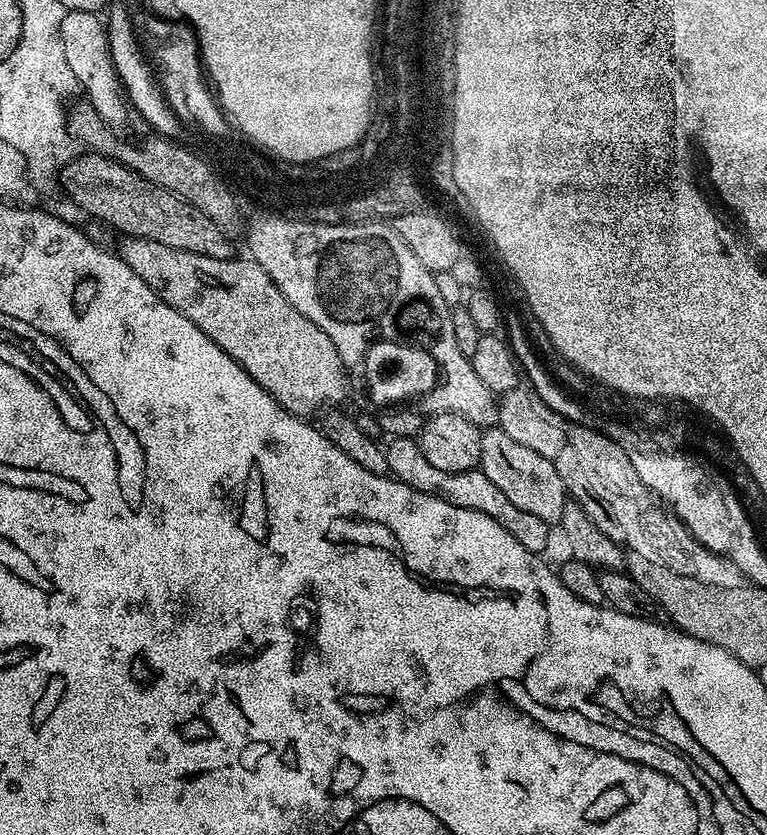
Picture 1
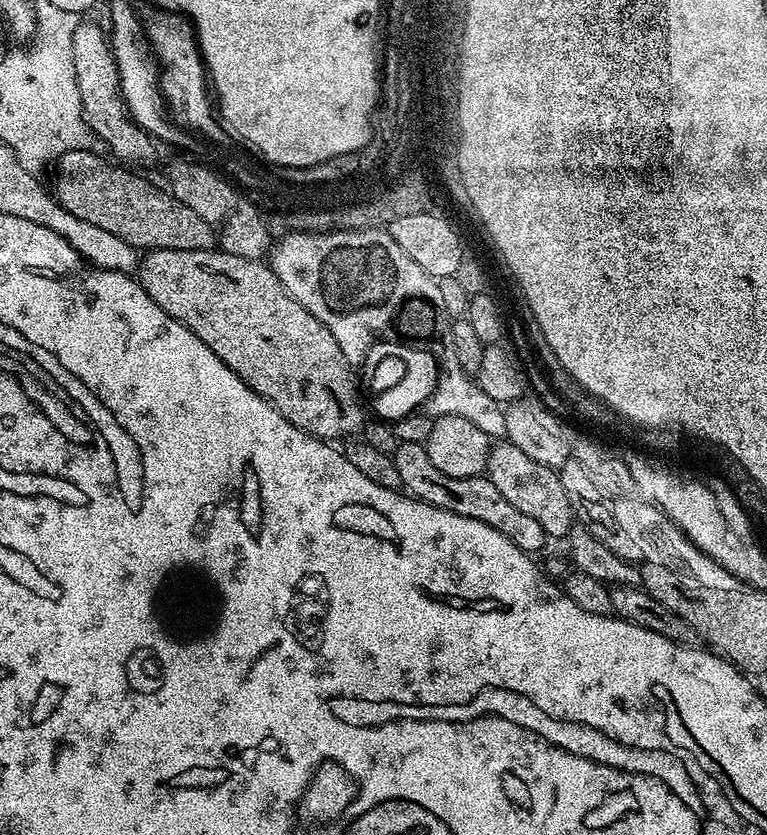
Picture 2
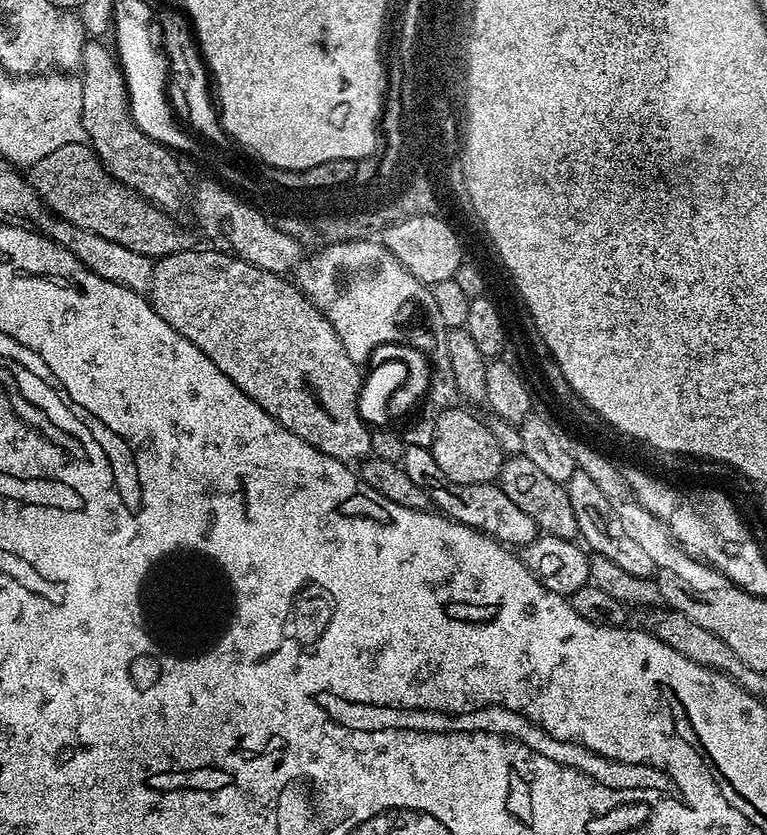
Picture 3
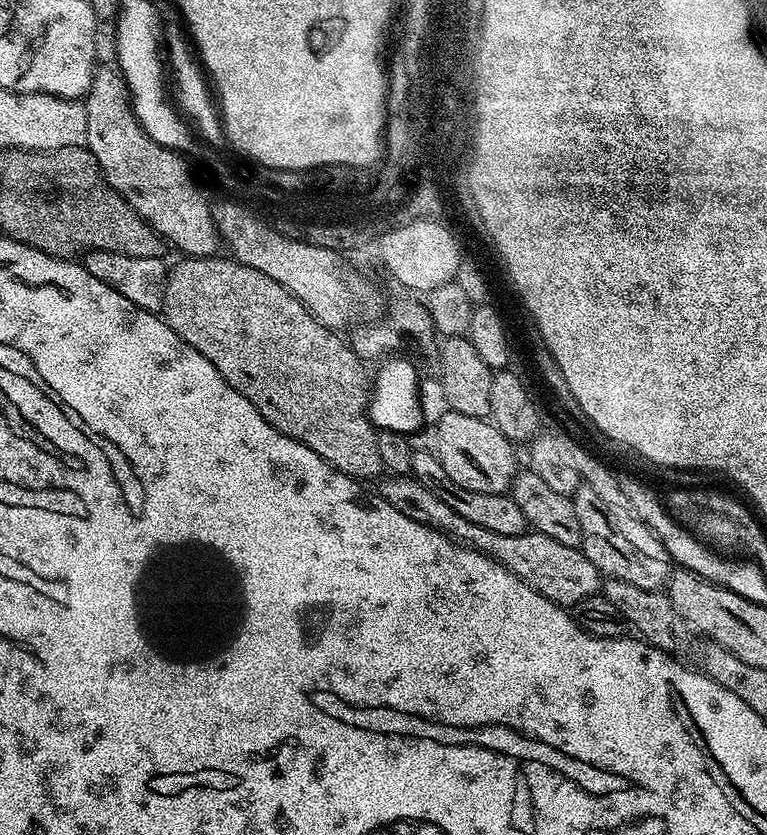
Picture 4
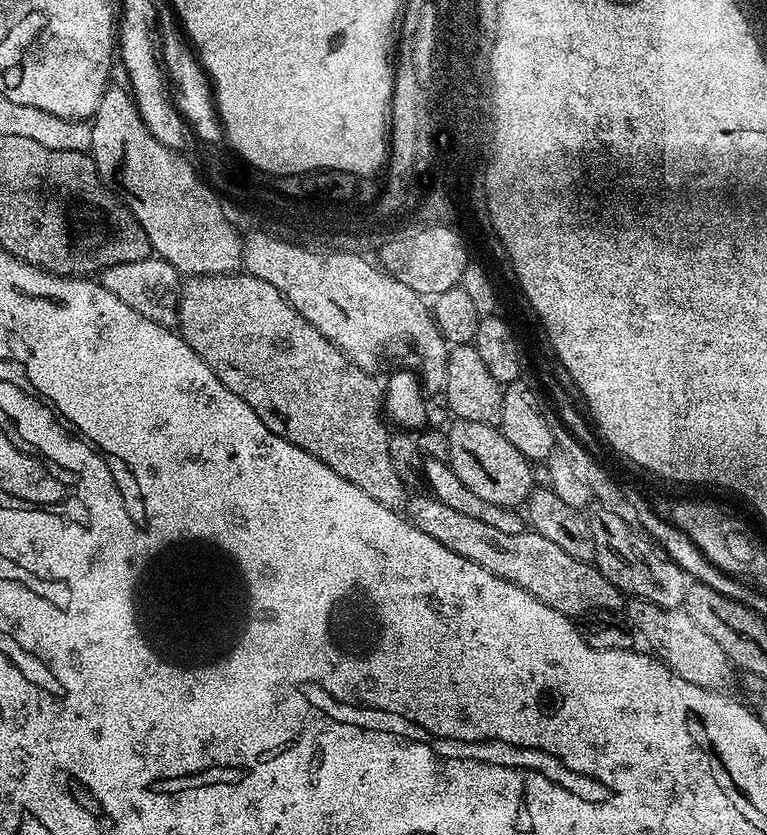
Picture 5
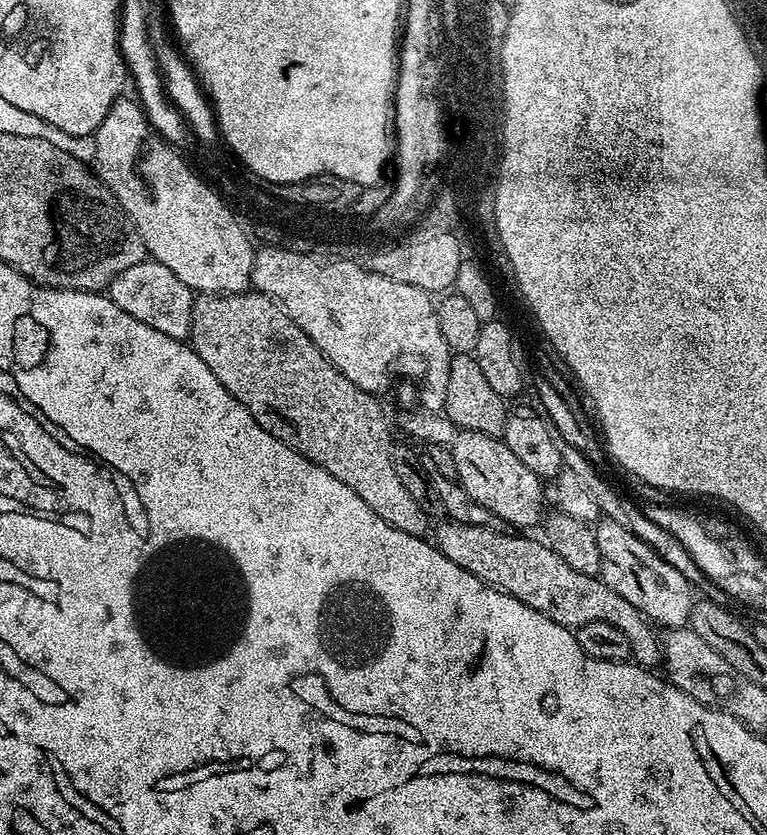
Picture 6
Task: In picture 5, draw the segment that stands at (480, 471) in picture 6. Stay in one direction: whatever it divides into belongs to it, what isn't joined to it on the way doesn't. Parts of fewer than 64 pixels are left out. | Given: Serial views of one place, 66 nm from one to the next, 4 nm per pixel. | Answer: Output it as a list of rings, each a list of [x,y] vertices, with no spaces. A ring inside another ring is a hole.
[[[456,420],[449,423],[446,428],[446,463],[452,467],[454,474],[473,494],[478,494],[478,498],[483,498],[486,502],[494,502],[494,506],[503,508],[516,508],[523,505],[524,499],[534,487],[532,481],[533,465],[500,432],[499,427],[492,424],[483,424],[482,422],[466,422],[465,420]]]

